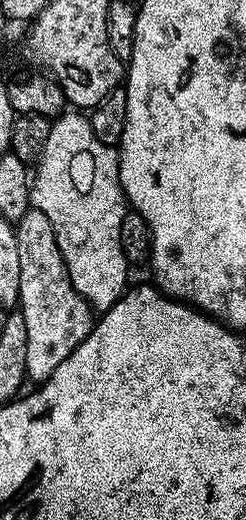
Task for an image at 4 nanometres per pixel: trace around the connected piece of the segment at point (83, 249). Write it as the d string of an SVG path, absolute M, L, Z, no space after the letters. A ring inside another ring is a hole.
M64 113L52 122L49 141L45 141L45 153L41 153L33 171L31 206L49 217L53 233L57 233L57 249L65 261L73 289L77 289L81 298L96 312L108 311L129 287L129 264L121 249L121 221L127 216L129 204L119 180L118 150L97 141L86 114Z

